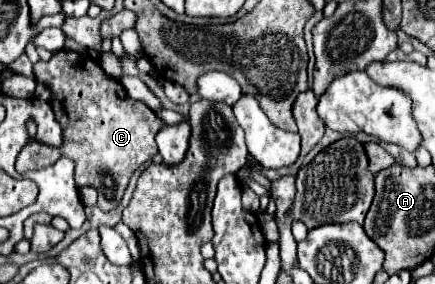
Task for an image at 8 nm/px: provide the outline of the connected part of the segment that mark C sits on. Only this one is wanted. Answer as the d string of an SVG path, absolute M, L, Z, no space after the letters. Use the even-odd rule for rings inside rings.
M61 49L51 61L33 65L37 81L45 83L51 93L51 107L63 127L65 157L75 161L75 183L91 185L99 191L99 209L113 211L127 189L135 169L157 153L155 133L161 129L157 115L141 101L131 101L123 85L115 79L105 79L99 63L87 53Z

